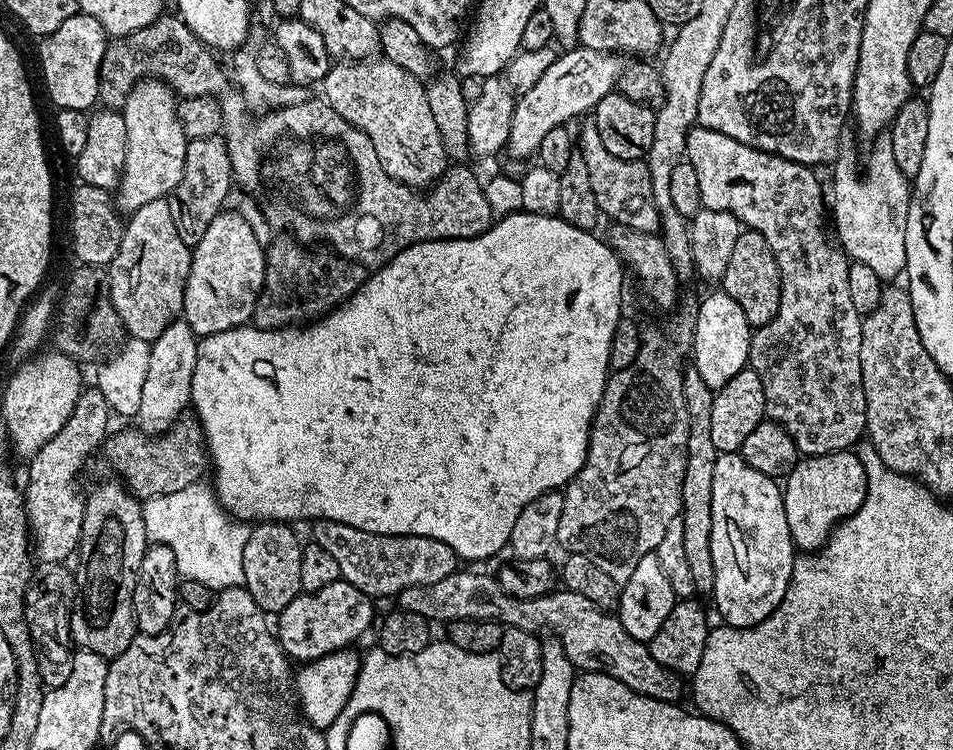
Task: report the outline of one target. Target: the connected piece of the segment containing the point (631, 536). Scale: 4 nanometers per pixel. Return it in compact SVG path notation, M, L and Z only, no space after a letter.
M647 327L643 329L638 358L634 358L634 362L630 362L630 366L626 366L626 370L612 372L609 375L608 385L605 386L602 394L602 402L596 408L596 413L592 419L592 432L588 435L588 453L584 459L582 470L578 470L578 474L562 492L564 505L562 506L562 518L559 519L555 543L559 547L560 545L564 547L565 553L586 554L586 558L590 558L590 562L594 562L594 566L600 567L605 574L610 574L614 583L621 586L628 581L630 574L634 574L634 570L637 568L638 562L642 562L642 558L655 553L658 542L662 542L662 538L666 534L666 526L670 526L670 522L674 522L680 514L682 478L686 470L686 442L690 434L690 418L687 414L686 398L682 396L682 378L684 377L682 369L685 367L683 364L683 350L662 329Z

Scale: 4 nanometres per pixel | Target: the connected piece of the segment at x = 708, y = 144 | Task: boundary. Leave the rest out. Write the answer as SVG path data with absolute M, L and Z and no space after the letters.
M699 126L688 129L686 160L698 173L704 207L734 214L745 229L762 234L780 267L780 309L769 324L752 332L747 363L762 378L767 419L788 429L801 457L851 449L868 427L862 386L862 317L850 299L850 261L835 243L824 241L826 196L820 193L819 178L807 164L790 162Z

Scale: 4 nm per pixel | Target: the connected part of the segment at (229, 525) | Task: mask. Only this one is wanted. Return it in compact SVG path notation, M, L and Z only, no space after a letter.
M201 482L194 486L186 486L186 490L177 490L175 494L166 494L158 498L143 501L144 521L146 534L152 544L165 544L174 550L176 571L185 580L197 580L213 590L226 588L245 588L249 593L252 588L248 583L247 568L244 565L244 553L247 551L248 542L252 540L255 532L259 531L259 523L238 521L224 511L216 499L216 493L207 483Z

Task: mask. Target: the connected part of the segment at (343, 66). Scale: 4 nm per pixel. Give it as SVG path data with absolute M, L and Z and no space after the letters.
M383 58L336 62L324 75L323 88L323 99L374 142L382 170L399 184L424 190L435 184L450 167L442 134L438 134L434 114L430 114L425 81L414 78L414 74L402 70L402 66L394 66L394 62Z

